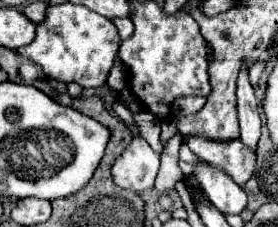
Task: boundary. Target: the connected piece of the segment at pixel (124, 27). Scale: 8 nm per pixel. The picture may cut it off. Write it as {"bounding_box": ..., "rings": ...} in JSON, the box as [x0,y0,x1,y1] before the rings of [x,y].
{"bounding_box":[112,16,134,40],"rings":[[[124,16],[124,18],[114,18],[112,22],[114,22],[114,26],[118,28],[118,34],[120,34],[122,40],[126,40],[128,36],[132,36],[132,28],[134,28],[134,26],[132,26],[132,20],[130,20],[128,16]]]}

